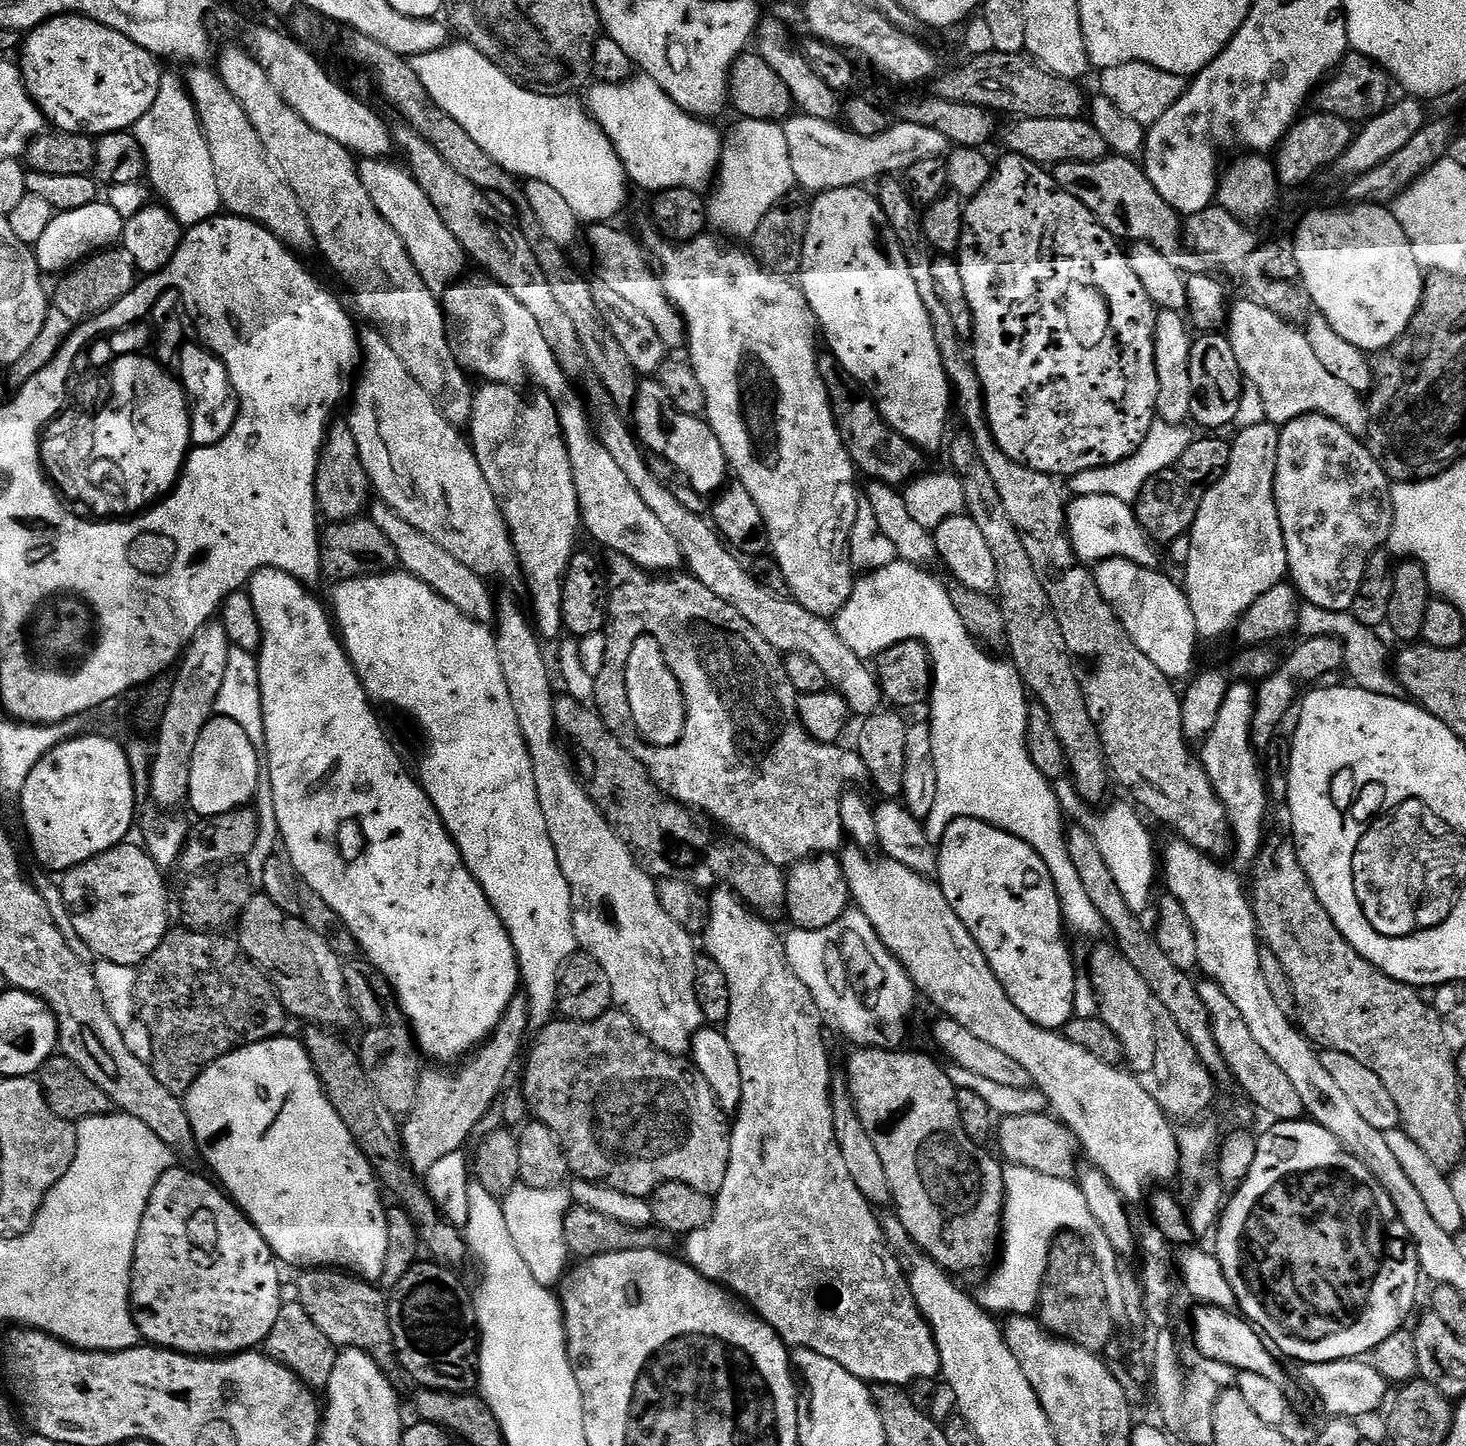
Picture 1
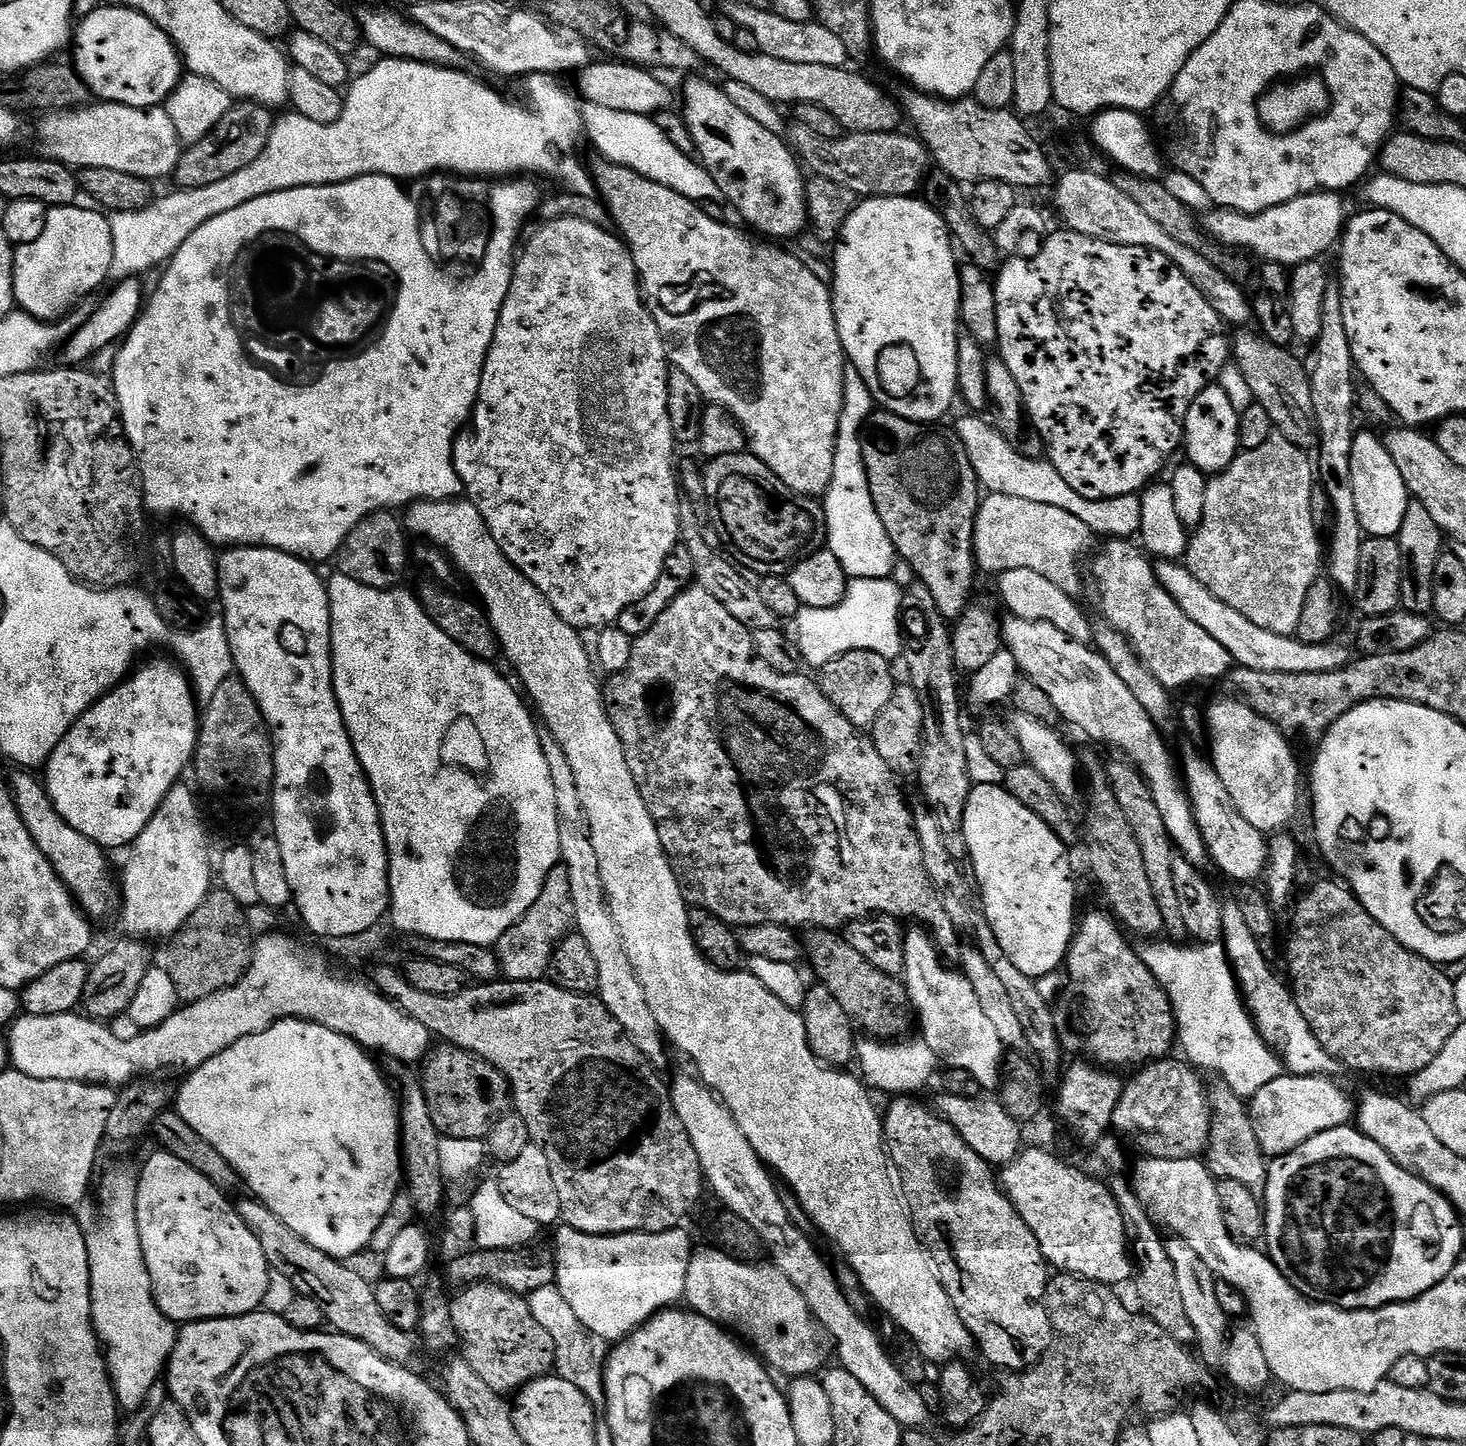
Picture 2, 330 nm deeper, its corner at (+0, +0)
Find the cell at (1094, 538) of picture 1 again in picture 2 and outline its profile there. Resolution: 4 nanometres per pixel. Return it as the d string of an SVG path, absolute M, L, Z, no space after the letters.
M1161 560L1155 565L1158 582L1162 584L1170 597L1182 608L1183 613L1191 622L1202 626L1206 634L1214 638L1219 645L1224 646L1233 656L1235 663L1242 668L1262 670L1263 672L1325 672L1335 668L1343 668L1349 663L1350 655L1337 642L1327 644L1304 644L1295 635L1283 636L1274 634L1262 626L1254 626L1250 618L1238 614L1234 606L1230 606L1221 596L1210 594L1210 590L1183 563L1175 560Z

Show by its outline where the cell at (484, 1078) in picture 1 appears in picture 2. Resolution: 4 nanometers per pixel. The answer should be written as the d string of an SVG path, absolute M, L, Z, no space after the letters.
M563 862L554 866L550 874L546 874L546 882L542 882L542 894L526 910L526 914L494 946L497 958L500 959L501 973L510 980L543 980L548 975L550 958L557 944L565 940L573 931L574 897L570 894L570 874L566 874Z

